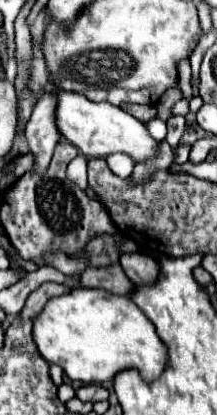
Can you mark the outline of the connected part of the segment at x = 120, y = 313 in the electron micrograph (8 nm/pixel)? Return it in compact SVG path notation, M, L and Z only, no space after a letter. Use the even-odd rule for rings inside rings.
M72 289L66 295L52 297L44 309L34 319L34 333L32 339L40 351L40 355L50 365L60 365L64 373L72 381L82 383L104 383L114 379L114 375L122 369L138 369L144 381L154 381L164 365L166 365L166 345L156 335L152 321L124 295L112 295L104 289Z

